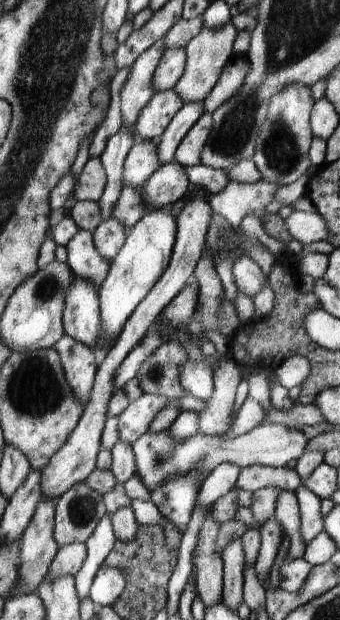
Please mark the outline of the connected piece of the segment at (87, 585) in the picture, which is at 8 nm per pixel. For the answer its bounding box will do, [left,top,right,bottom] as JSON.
[76,513,119,599]

